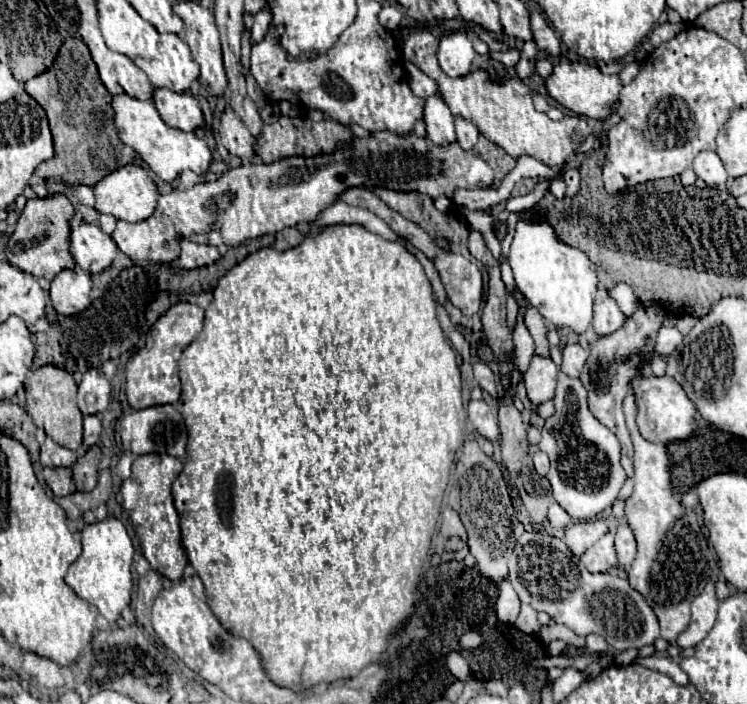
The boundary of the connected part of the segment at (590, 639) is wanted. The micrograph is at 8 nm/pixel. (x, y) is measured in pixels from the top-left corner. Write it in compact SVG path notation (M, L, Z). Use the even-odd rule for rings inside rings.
M590 634L590 636L586 636L586 648L592 654L600 654L600 652L608 650L608 644L606 644L606 640L602 640L602 636Z

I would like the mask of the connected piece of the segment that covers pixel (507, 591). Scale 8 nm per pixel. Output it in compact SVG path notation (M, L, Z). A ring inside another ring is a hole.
M500 580L498 582L498 600L496 600L496 614L498 614L498 620L502 622L508 622L508 624L514 624L516 618L518 618L518 612L520 612L520 600L518 600L518 594L514 592L510 580Z

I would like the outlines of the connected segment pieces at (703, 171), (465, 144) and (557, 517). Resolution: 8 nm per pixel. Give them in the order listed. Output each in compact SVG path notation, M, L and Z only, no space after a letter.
M700 152L694 160L694 172L698 178L702 178L712 188L724 188L726 184L726 170L722 166L722 160L716 152Z
M456 118L456 136L458 136L460 146L462 146L464 150L470 150L470 148L474 148L474 144L478 142L480 132L478 132L478 128L476 128L472 122L468 122L468 120L464 120L464 118Z
M552 506L548 510L548 520L550 520L552 528L566 528L572 524L572 518L560 506Z

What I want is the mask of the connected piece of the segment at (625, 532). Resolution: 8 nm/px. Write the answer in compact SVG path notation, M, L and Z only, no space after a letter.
M618 526L616 532L616 552L618 552L618 562L622 568L628 568L634 558L636 558L636 540L634 532L630 532L630 526Z

